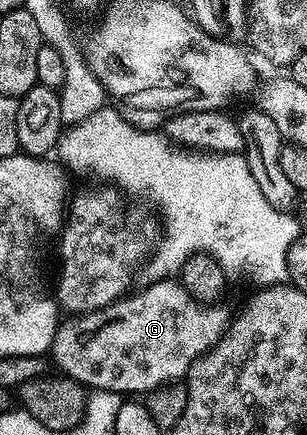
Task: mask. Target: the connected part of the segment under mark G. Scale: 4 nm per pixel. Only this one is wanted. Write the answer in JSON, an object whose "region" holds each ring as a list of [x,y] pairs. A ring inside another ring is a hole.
{"region":[[[178,279],[148,285],[140,296],[129,294],[108,308],[68,315],[51,343],[49,356],[56,369],[88,389],[120,394],[146,394],[162,384],[182,381],[191,363],[222,338],[229,312],[227,316],[223,306],[199,304]]]}

